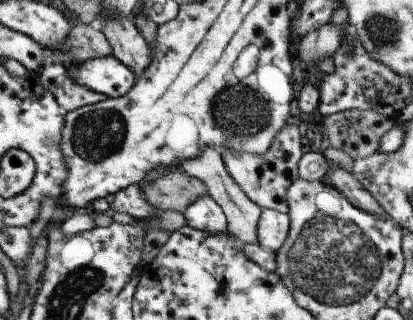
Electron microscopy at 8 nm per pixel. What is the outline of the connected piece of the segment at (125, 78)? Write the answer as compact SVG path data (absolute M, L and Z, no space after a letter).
M114 55L74 63L67 75L76 84L112 98L124 96L136 82L130 68Z

